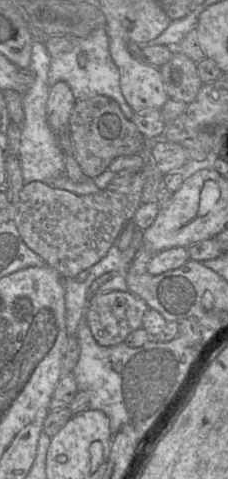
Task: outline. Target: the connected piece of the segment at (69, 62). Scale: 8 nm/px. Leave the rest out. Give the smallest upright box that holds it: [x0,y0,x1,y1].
[48,26,135,120]

